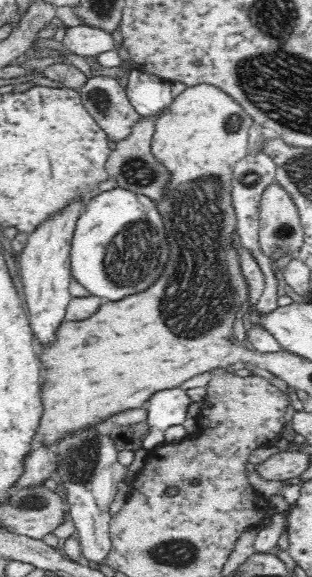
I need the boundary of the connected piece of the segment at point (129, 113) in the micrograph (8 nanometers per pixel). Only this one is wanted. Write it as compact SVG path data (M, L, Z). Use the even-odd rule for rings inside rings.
M94 76L80 87L79 92L84 106L100 125L100 128L104 129L110 140L121 141L130 134L140 116L129 101L125 88L115 79L107 76Z

